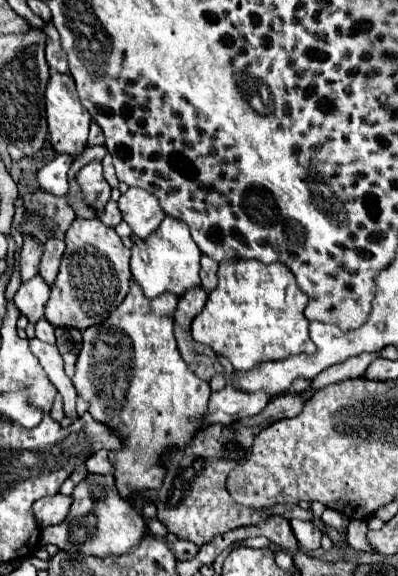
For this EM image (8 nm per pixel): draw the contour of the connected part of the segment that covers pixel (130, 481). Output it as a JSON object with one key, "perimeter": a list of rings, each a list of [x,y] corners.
{"perimeter":[[[131,284],[131,290],[121,306],[103,324],[91,326],[83,332],[83,346],[77,356],[73,386],[77,394],[89,402],[91,416],[101,424],[109,424],[113,432],[121,432],[121,440],[125,440],[125,448],[109,452],[115,484],[123,500],[131,500],[137,492],[143,490],[161,488],[161,480],[165,478],[165,468],[161,468],[161,452],[189,444],[195,432],[201,430],[197,428],[197,420],[205,420],[205,404],[209,404],[211,388],[187,368],[177,350],[173,336],[173,312],[177,300],[179,298],[173,294],[163,294],[155,300],[147,300],[141,288]]]}

